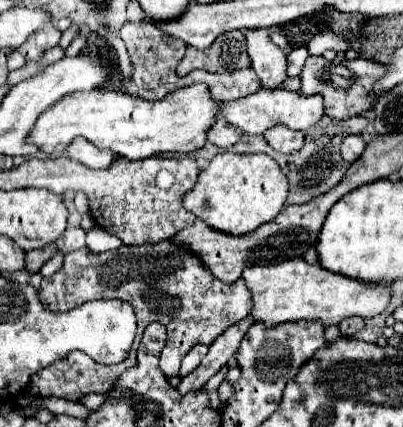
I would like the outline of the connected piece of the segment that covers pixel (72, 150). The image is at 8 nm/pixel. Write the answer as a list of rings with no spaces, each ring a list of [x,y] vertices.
[[[81,138],[73,140],[73,144],[69,144],[65,154],[71,160],[77,160],[89,168],[107,168],[117,158],[115,152],[99,150],[95,144],[89,144],[89,140],[81,140]]]

